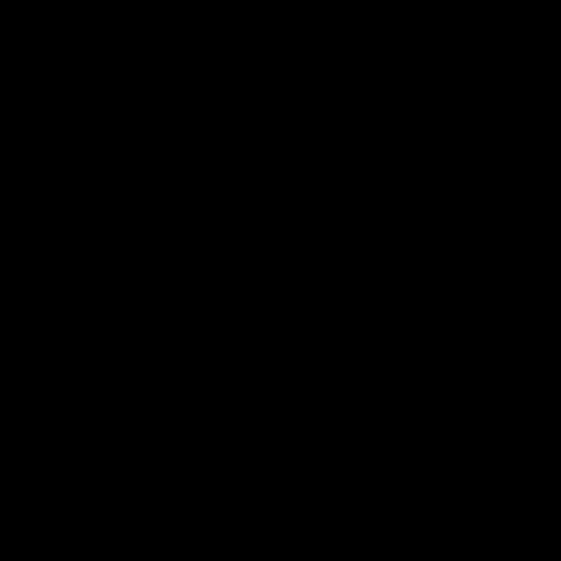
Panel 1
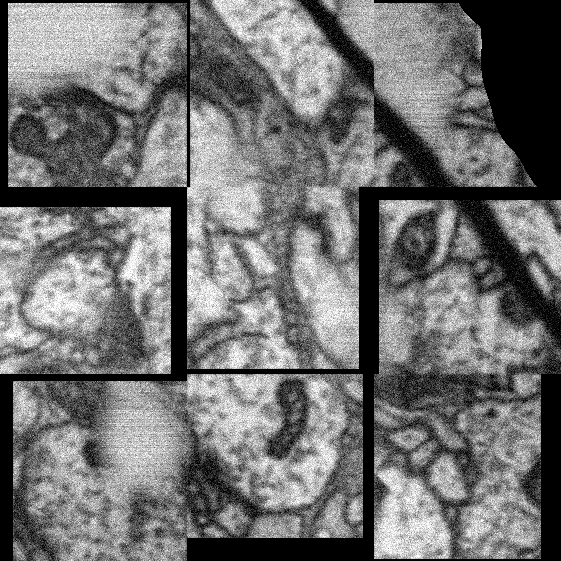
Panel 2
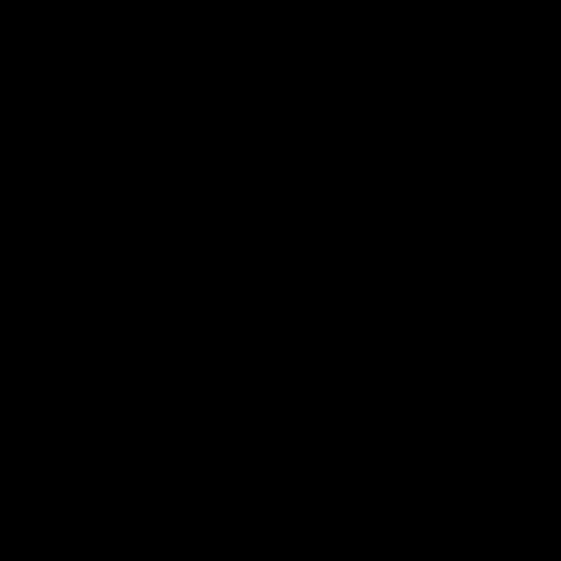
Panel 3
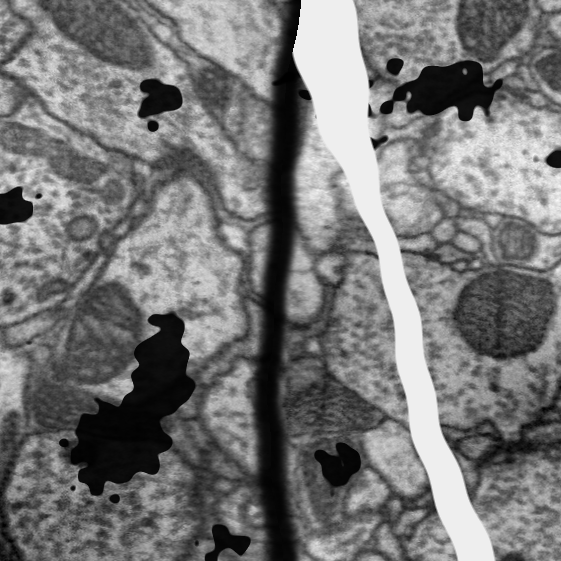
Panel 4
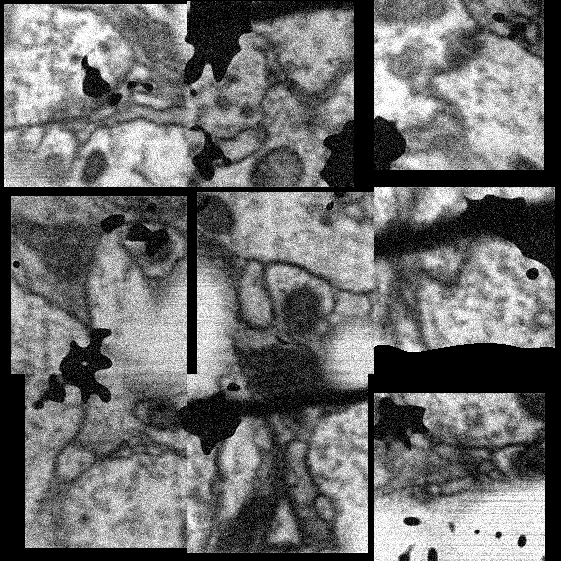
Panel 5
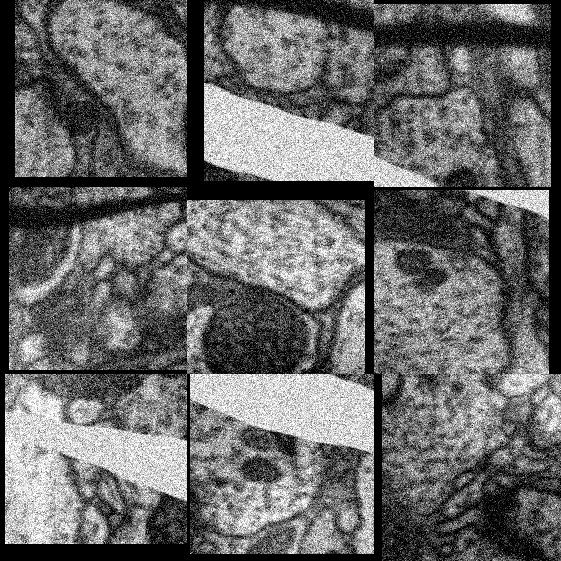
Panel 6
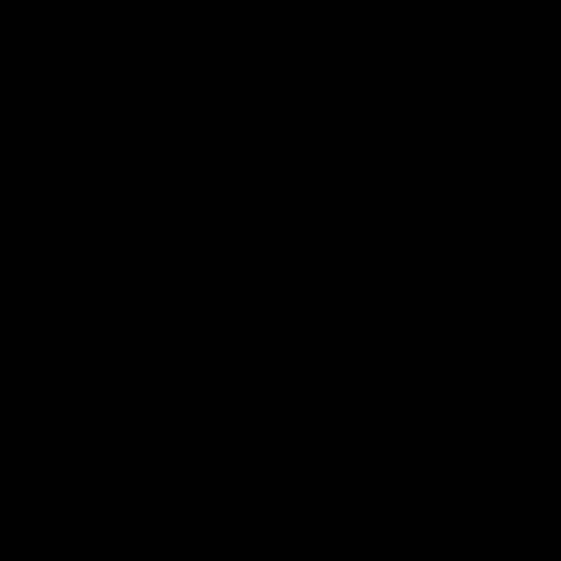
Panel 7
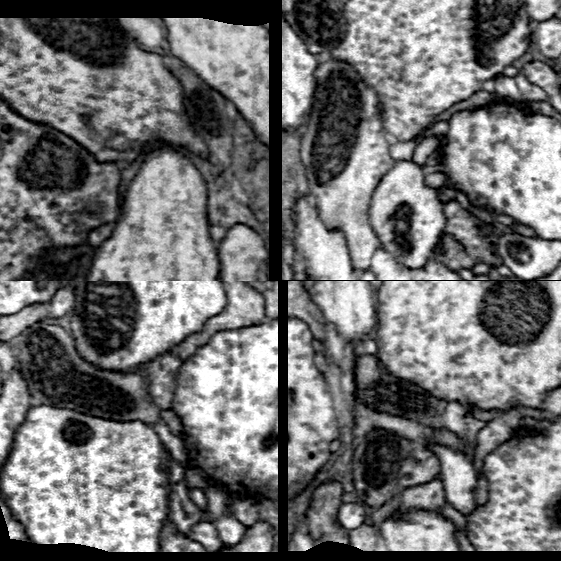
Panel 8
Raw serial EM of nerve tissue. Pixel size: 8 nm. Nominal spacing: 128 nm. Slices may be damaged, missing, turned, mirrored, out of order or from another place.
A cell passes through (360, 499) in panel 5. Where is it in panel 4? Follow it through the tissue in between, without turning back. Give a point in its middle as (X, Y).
(372, 492)

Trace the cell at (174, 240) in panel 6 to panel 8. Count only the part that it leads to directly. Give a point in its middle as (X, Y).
(533, 259)

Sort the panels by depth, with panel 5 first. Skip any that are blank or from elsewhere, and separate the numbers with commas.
5, 4, 8, 2, 6

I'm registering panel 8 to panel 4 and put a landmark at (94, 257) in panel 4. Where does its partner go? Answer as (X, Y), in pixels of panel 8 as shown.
(75, 272)

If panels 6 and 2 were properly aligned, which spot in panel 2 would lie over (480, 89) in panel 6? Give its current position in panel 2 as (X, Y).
(281, 288)

